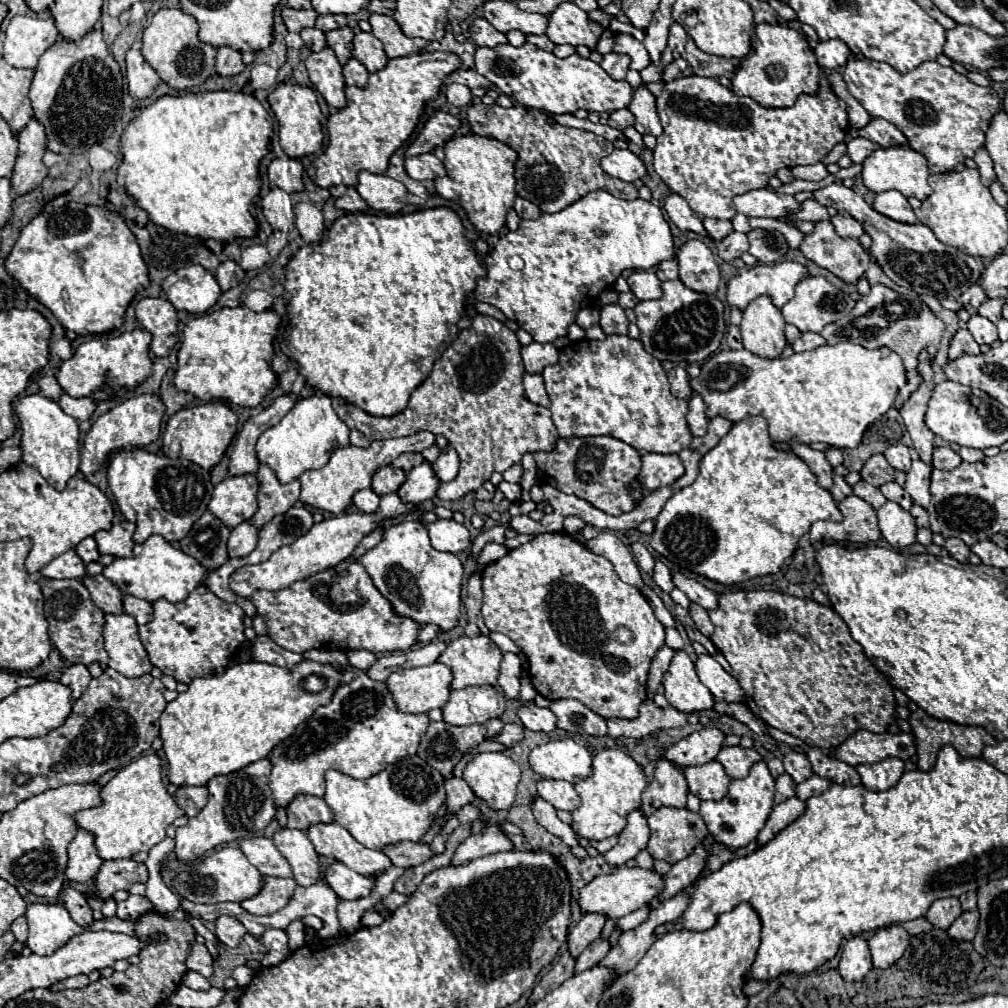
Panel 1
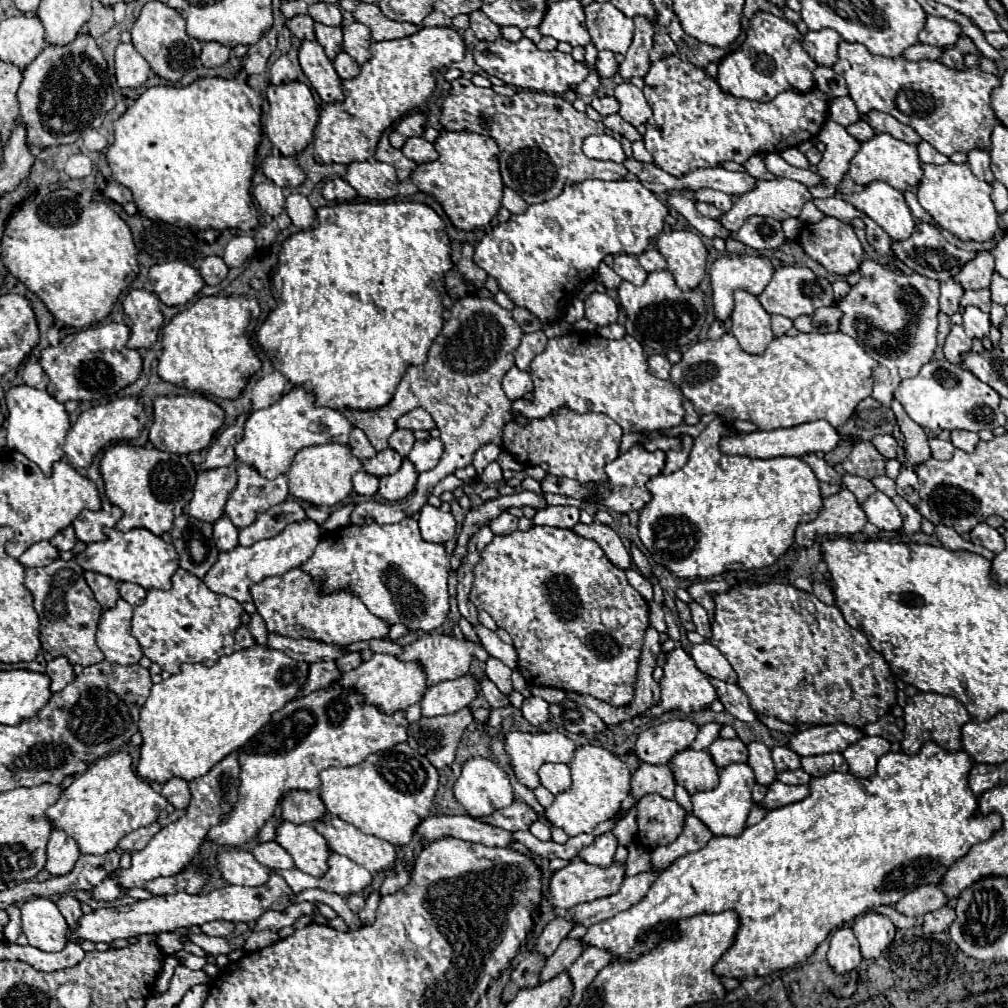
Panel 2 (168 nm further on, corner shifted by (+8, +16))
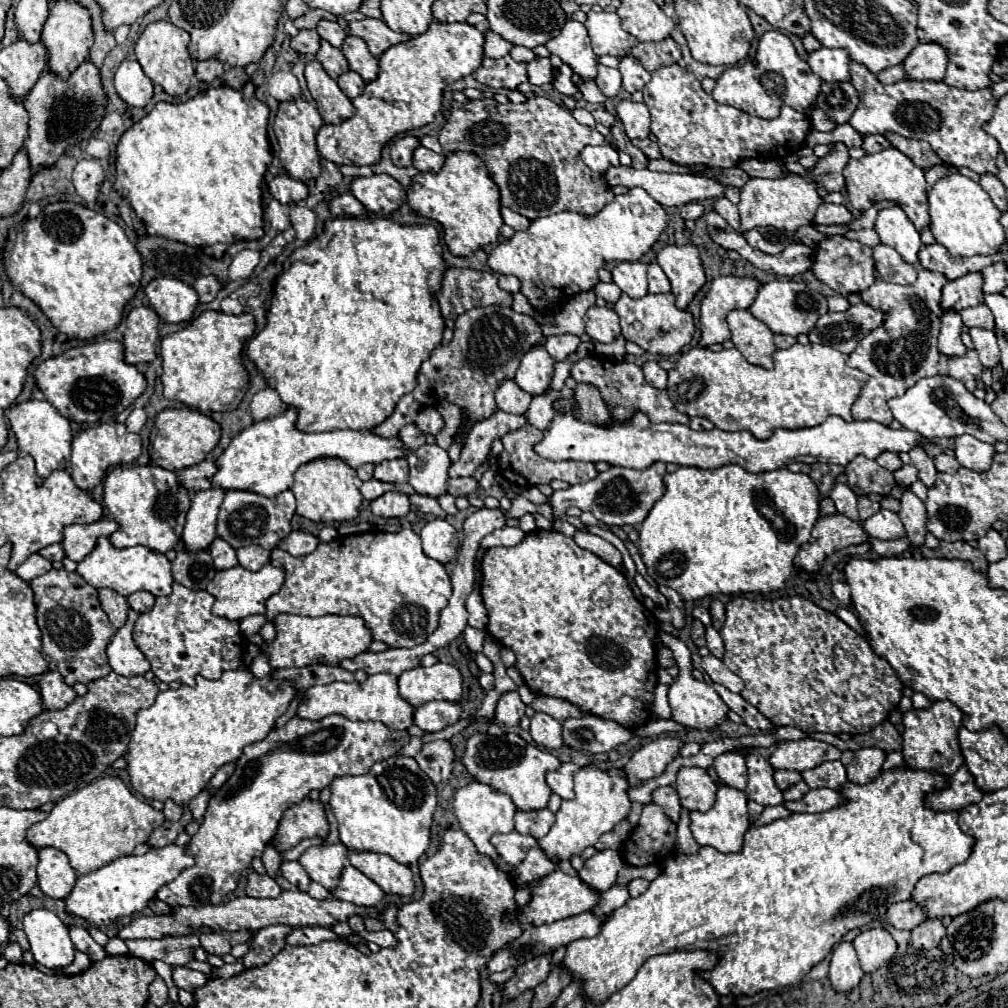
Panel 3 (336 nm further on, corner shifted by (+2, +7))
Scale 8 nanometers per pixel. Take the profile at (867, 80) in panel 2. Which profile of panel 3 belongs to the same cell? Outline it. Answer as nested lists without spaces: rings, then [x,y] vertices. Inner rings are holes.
[[[856,61],[850,63],[850,83],[856,87],[860,97],[860,105],[854,111],[850,125],[860,135],[894,131],[902,137],[930,143],[934,153],[946,165],[968,167],[978,175],[986,171],[996,173],[994,163],[1000,153],[1000,145],[994,137],[990,137],[982,129],[982,125],[992,119],[992,113],[998,105],[998,99],[992,95],[992,87],[968,91],[948,87],[942,81],[912,81],[912,79],[884,85],[878,81],[876,73],[872,73],[866,65],[860,65]]]

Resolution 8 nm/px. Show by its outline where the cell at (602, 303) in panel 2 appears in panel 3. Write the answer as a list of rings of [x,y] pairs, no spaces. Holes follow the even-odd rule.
[[[594,305],[584,315],[584,323],[586,323],[586,333],[598,343],[612,343],[620,335],[618,315],[614,309]]]

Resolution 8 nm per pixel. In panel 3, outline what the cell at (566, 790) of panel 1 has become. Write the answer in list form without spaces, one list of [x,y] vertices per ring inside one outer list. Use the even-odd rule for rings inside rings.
[[[562,763],[560,769],[550,771],[546,775],[546,783],[562,799],[572,799],[574,797],[574,773],[576,771],[578,771],[578,765]]]

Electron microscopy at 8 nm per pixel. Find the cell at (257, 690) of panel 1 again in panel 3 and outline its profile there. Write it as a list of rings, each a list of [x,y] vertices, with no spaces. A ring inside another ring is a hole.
[[[248,669],[224,671],[222,677],[216,681],[196,677],[194,687],[180,685],[178,689],[162,691],[152,707],[138,711],[136,729],[132,733],[132,741],[126,753],[132,787],[146,799],[172,799],[178,805],[188,803],[206,787],[216,769],[236,761],[246,745],[262,741],[270,733],[276,719],[286,713],[296,693],[298,691],[292,685],[292,681],[280,681],[272,675],[258,679]]]

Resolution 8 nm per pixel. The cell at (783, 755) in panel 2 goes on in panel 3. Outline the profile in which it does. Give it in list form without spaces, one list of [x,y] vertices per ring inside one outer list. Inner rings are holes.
[[[778,769],[778,771],[774,773],[774,781],[776,781],[776,785],[778,785],[780,789],[786,789],[786,787],[798,783],[800,779],[802,779],[802,775],[800,775],[798,771],[790,771],[790,769]]]

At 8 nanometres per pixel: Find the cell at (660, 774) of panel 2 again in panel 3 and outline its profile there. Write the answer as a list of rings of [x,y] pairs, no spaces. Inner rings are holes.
[[[658,787],[658,789],[654,789],[652,797],[654,797],[654,803],[660,805],[674,823],[678,823],[678,819],[680,819],[680,799],[678,799],[676,789],[674,787]]]

